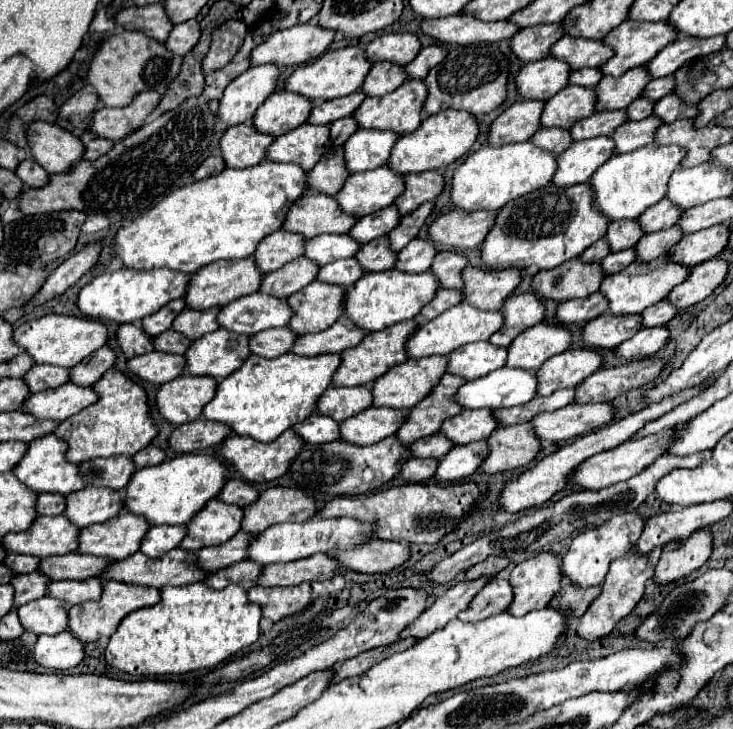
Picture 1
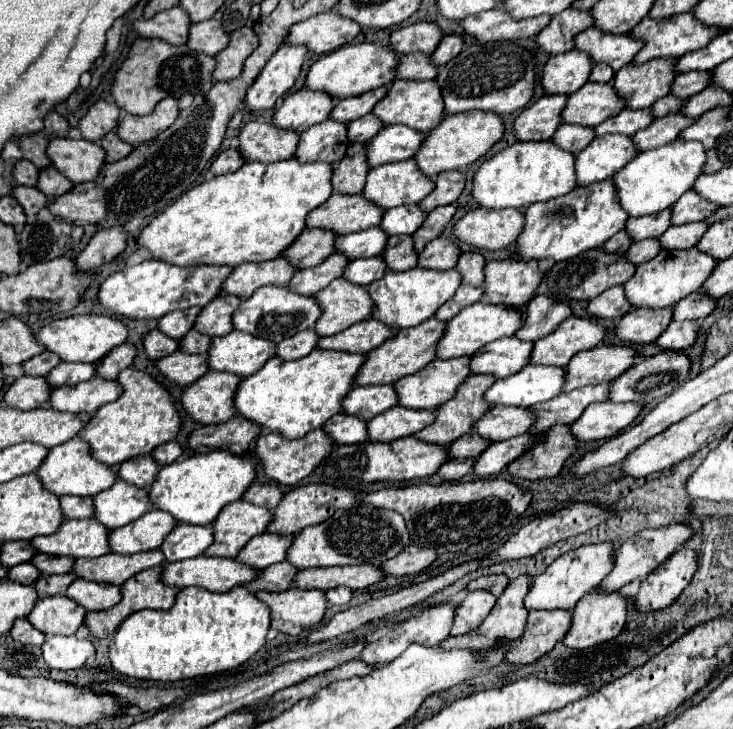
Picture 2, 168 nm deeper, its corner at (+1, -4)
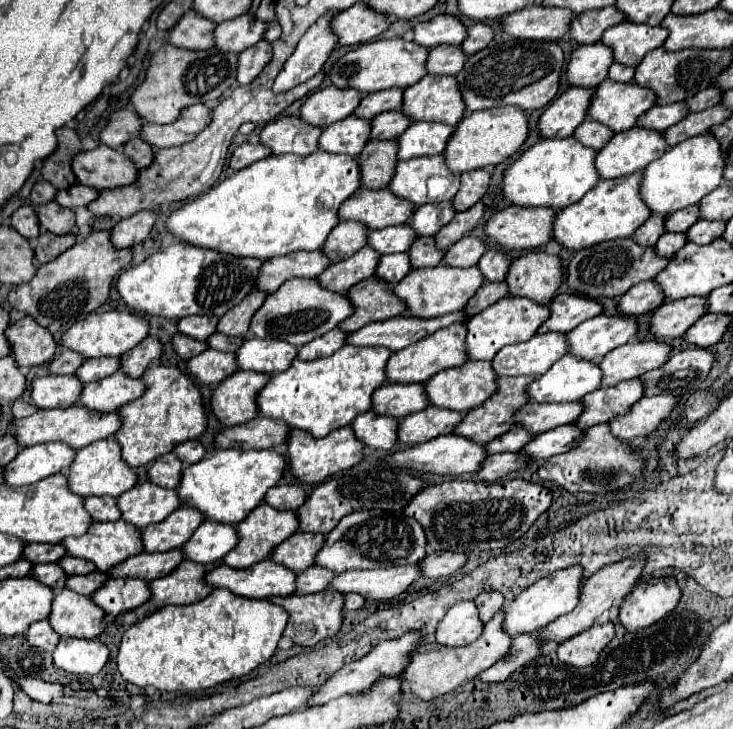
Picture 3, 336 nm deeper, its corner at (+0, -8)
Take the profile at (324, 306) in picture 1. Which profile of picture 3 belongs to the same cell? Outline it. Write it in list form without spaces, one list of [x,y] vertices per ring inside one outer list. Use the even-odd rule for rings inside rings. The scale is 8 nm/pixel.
[[[371,276],[369,280],[355,284],[347,294],[355,306],[355,314],[339,324],[339,328],[345,332],[355,332],[369,322],[401,316],[407,310],[405,302],[401,302],[401,298],[393,294],[391,286],[387,284],[385,290],[385,282],[377,276]]]

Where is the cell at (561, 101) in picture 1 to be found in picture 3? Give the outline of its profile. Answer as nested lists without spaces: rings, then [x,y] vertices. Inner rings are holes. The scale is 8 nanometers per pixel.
[[[605,80],[593,96],[589,116],[597,122],[609,124],[615,132],[629,130],[637,120],[657,104],[657,94],[651,88],[635,82],[613,82]]]

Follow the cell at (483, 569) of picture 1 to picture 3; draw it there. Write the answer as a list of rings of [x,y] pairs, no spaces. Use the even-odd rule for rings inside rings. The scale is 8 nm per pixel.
[[[483,592],[475,598],[475,604],[479,608],[479,616],[481,616],[481,622],[487,624],[505,604],[503,600],[503,594],[501,592]]]

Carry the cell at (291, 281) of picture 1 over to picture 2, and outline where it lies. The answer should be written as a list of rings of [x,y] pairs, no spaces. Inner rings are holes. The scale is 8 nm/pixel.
[[[332,254],[318,266],[298,270],[292,276],[288,288],[302,296],[314,296],[320,288],[326,288],[334,278],[338,278],[340,272],[344,272],[346,264],[348,264],[348,260],[344,260],[344,256]]]

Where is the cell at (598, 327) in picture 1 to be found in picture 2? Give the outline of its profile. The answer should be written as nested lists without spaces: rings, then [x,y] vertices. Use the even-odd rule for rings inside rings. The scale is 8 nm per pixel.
[[[638,308],[616,320],[616,336],[630,344],[648,344],[670,324],[670,308]]]

